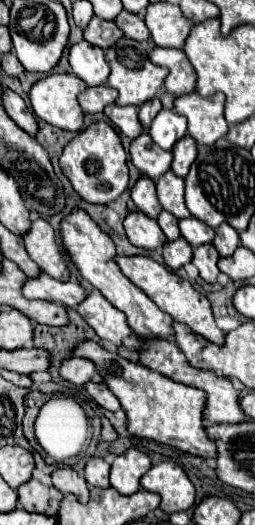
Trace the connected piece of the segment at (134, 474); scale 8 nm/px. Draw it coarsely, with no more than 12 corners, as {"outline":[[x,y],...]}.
{"outline":[[138,449],[118,455],[110,487],[132,495],[150,469],[150,457]]}

